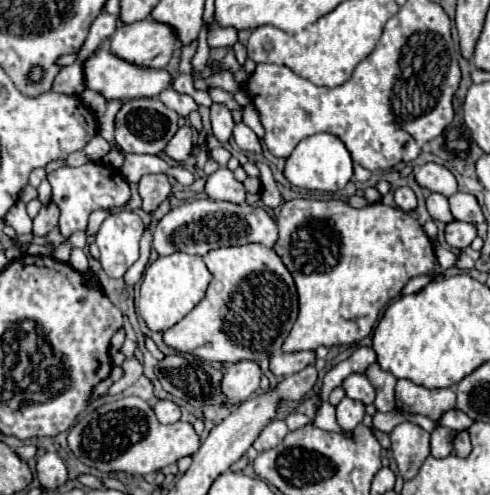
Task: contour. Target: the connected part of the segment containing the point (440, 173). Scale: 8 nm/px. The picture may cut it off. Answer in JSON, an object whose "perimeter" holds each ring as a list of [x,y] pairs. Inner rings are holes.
{"perimeter":[[[428,162],[428,164],[420,166],[420,168],[416,168],[414,174],[416,174],[416,182],[422,188],[428,188],[430,192],[438,192],[438,194],[442,194],[446,198],[450,198],[452,194],[458,192],[456,178],[446,166]]]}

